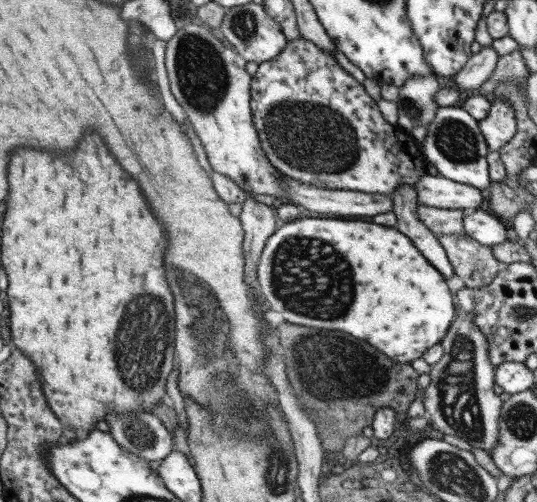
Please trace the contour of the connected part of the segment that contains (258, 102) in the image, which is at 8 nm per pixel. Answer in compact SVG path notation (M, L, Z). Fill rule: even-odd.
M299 37L287 41L276 57L259 63L249 90L249 106L258 141L270 165L283 176L322 189L390 195L400 183L414 187L415 181L426 173L425 156L415 151L418 145L411 134L386 122L362 84L348 75L329 53L307 39ZM413 154L418 156L418 169L412 169Z

